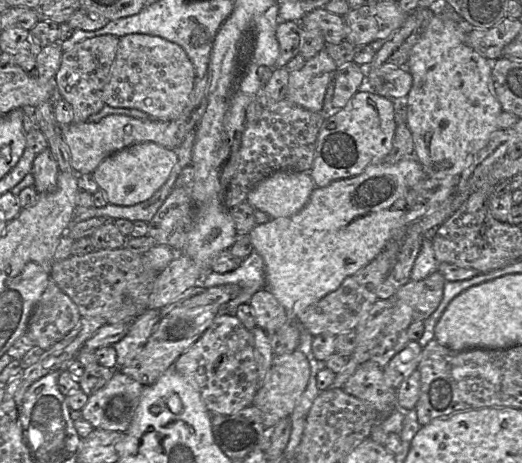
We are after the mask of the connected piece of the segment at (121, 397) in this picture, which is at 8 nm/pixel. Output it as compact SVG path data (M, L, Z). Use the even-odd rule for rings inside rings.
M118 369L104 387L88 397L81 418L94 429L125 432L133 420L143 388Z

